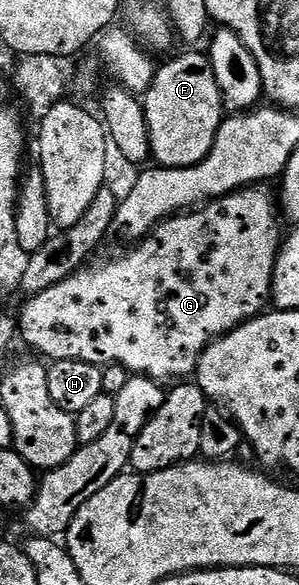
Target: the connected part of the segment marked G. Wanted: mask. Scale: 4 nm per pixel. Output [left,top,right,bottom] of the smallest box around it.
[17,185,281,381]

